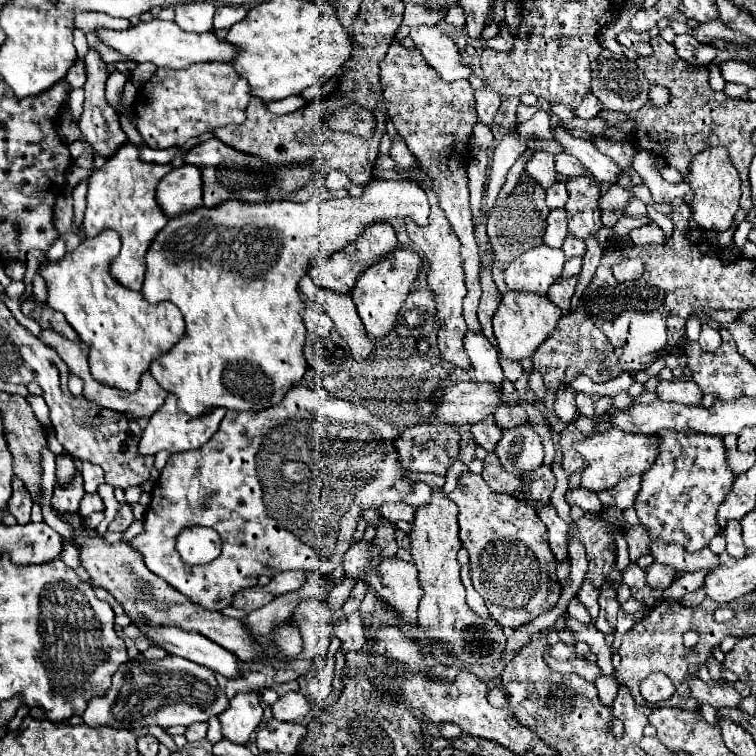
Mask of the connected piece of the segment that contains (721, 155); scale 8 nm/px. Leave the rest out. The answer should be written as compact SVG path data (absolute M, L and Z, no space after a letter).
M712 147L698 153L692 161L690 175L686 181L694 191L694 199L690 207L692 207L692 219L696 221L696 225L706 231L726 231L732 225L734 213L738 211L742 191L740 191L738 171L736 167L732 167L724 147Z

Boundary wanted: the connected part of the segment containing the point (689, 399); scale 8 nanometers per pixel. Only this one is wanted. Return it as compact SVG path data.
M672 379L672 381L660 381L656 387L660 401L676 401L676 403L688 403L696 405L702 399L702 389L696 387L690 379Z

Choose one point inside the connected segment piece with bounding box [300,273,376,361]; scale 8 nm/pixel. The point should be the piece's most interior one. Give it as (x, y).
(340, 308)

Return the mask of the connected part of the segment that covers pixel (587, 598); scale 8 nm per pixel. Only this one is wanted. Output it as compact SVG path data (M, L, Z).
M584 581L578 597L582 599L582 603L598 603L598 595L600 591L596 587L588 587L588 581Z

